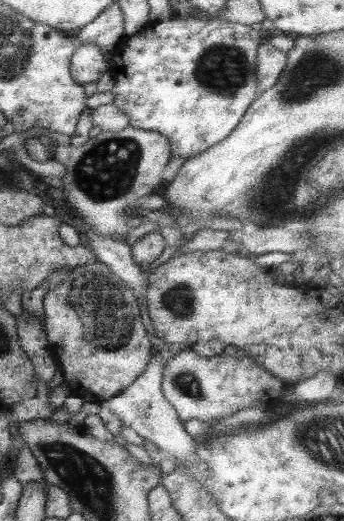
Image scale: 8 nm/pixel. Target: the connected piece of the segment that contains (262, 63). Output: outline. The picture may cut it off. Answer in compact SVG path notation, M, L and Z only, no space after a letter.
M266 38L257 50L255 73L258 93L262 93L276 84L286 63L287 54L274 48Z

